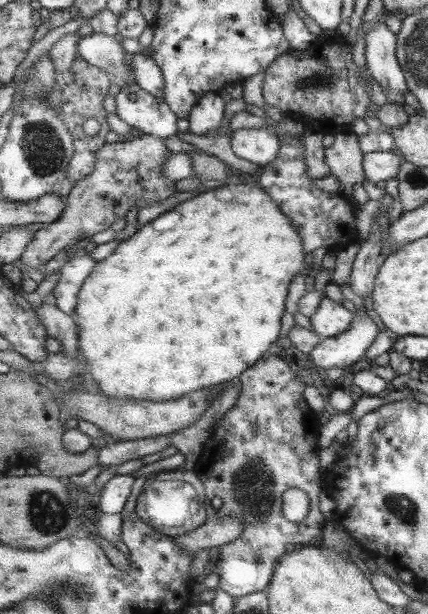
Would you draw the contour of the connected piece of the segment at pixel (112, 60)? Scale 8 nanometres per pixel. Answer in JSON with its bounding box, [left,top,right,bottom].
[79,33,131,88]

